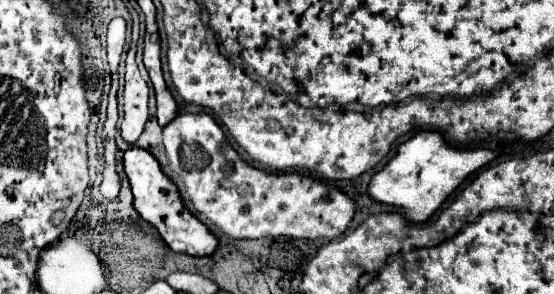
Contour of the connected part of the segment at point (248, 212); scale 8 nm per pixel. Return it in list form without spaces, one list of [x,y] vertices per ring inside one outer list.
[[[207,113],[177,115],[163,129],[163,145],[169,167],[183,179],[197,213],[215,223],[231,239],[279,235],[297,239],[335,239],[347,229],[355,213],[353,201],[335,187],[297,173],[277,175],[247,165]]]

